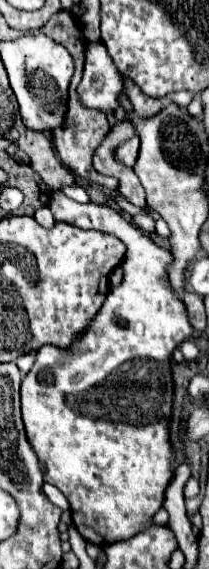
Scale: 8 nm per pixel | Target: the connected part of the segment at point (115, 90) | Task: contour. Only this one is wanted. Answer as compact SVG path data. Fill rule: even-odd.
M87 43L85 71L77 87L81 105L87 109L103 109L109 113L109 121L121 121L125 111L117 103L117 95L123 89L123 75L111 63L103 43Z

